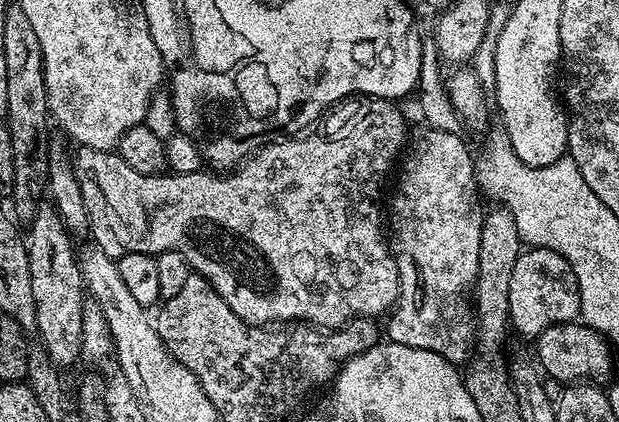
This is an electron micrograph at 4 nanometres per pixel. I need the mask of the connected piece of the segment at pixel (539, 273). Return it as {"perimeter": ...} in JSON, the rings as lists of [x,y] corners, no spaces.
{"perimeter":[[[547,248],[525,249],[512,268],[508,290],[511,325],[535,339],[556,324],[573,323],[580,315],[579,283],[566,258]]]}

